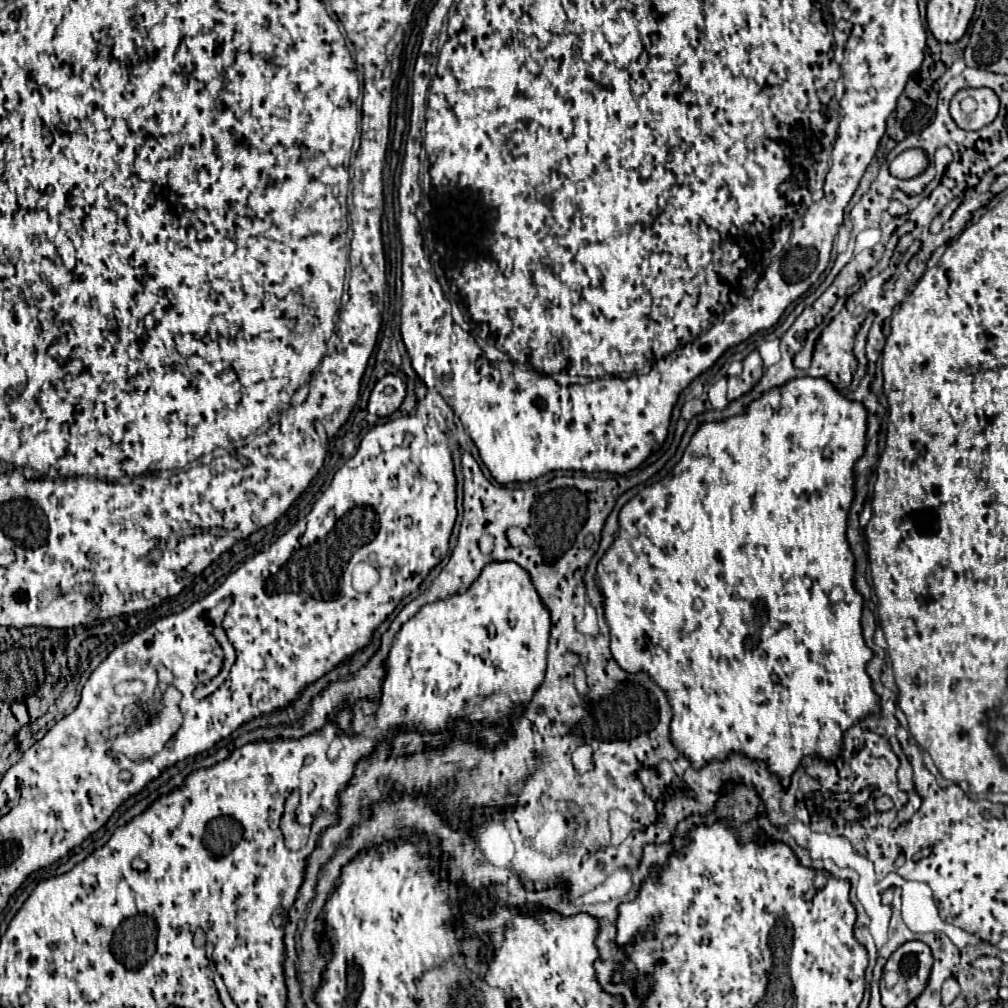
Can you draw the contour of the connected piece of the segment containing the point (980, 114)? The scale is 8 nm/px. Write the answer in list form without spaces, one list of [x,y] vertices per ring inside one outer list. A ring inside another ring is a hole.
[[[965,88],[959,90],[953,100],[951,100],[951,118],[955,120],[955,124],[963,130],[981,130],[983,126],[991,124],[999,112],[999,98],[991,88]],[[973,96],[977,100],[977,110],[971,114],[965,114],[959,104],[963,98]]]

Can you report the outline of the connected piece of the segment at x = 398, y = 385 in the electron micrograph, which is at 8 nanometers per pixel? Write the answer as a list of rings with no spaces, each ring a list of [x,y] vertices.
[[[387,374],[375,384],[371,392],[369,412],[379,418],[387,418],[401,406],[403,398],[405,398],[405,382],[395,374]]]

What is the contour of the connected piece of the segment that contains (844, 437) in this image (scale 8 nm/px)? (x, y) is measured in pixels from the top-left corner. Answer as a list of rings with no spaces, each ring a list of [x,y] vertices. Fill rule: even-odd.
[[[793,378],[785,386],[765,392],[747,408],[743,416],[701,424],[675,470],[661,482],[643,488],[623,506],[619,514],[619,534],[597,566],[599,588],[605,596],[605,618],[611,628],[611,652],[623,670],[643,670],[667,692],[673,708],[673,744],[691,760],[695,768],[703,768],[713,758],[727,760],[727,756],[737,750],[749,758],[765,760],[769,770],[777,774],[787,788],[789,778],[803,756],[821,754],[827,762],[833,762],[837,756],[837,746],[841,746],[843,730],[859,722],[863,716],[879,712],[879,696],[873,692],[871,678],[865,672],[865,664],[873,658],[873,652],[865,646],[861,634],[863,598],[853,588],[855,558],[845,538],[847,514],[855,496],[853,466],[865,450],[865,430],[867,410],[863,404],[847,400],[825,378]],[[833,586],[841,586],[845,592],[845,598],[837,604],[833,604],[827,596]],[[773,674],[779,680],[773,682]]]

